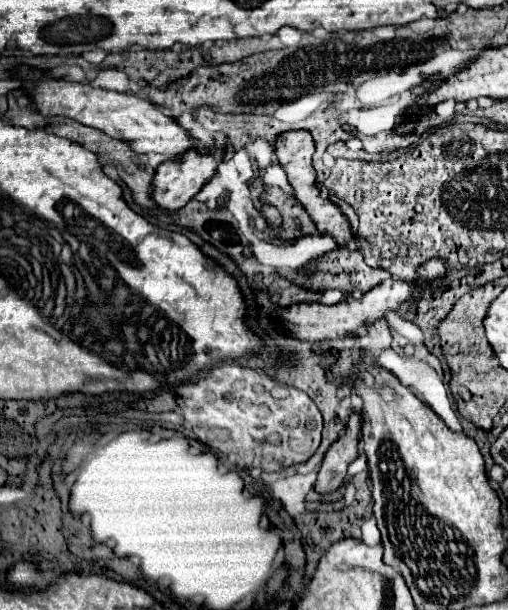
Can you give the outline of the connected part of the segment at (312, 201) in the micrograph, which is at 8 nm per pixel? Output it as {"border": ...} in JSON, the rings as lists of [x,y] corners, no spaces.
{"border":[[[302,129],[300,131],[286,131],[276,137],[276,155],[278,155],[282,169],[288,175],[288,183],[292,185],[294,197],[298,199],[298,203],[308,211],[308,215],[316,223],[316,229],[322,235],[330,235],[338,247],[350,247],[354,241],[358,241],[358,237],[352,233],[348,217],[340,211],[340,207],[336,203],[332,203],[332,199],[322,197],[322,193],[316,185],[316,171],[312,167],[314,151],[316,151],[316,145],[314,145],[310,131],[302,131]]]}

